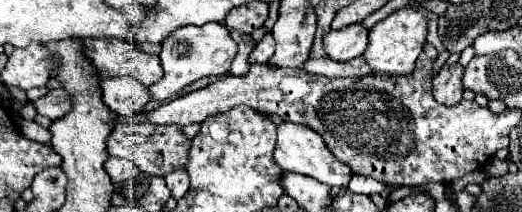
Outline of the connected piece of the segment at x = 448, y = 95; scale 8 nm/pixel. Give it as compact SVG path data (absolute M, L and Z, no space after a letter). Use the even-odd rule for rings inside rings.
M457 63L453 67L443 67L433 79L433 97L437 97L441 105L457 105L463 99L461 75L463 67Z

